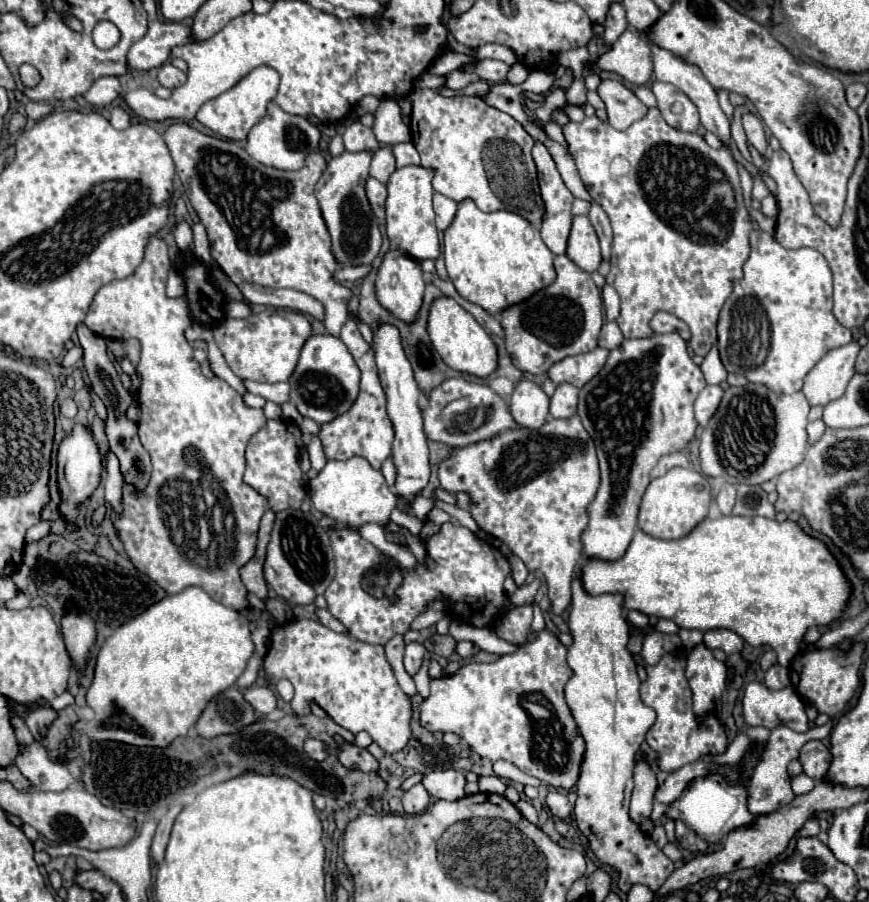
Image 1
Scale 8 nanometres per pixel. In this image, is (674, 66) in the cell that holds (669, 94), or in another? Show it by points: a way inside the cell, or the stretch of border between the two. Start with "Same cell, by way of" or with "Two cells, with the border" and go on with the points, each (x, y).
Two cells, with the border (653, 79), (671, 83), (671, 85), (681, 89), (697, 106), (700, 115), (700, 126)

